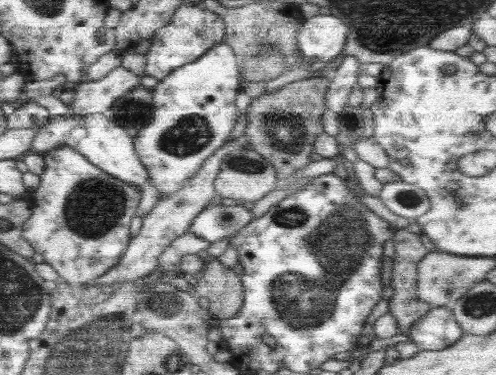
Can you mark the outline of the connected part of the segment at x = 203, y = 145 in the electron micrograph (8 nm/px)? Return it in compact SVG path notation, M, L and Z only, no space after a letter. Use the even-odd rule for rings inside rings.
M225 42L217 44L193 63L173 70L151 89L154 115L140 128L133 144L147 169L148 182L160 195L181 190L203 162L228 142L241 114L235 106L235 96L241 89L235 54Z

